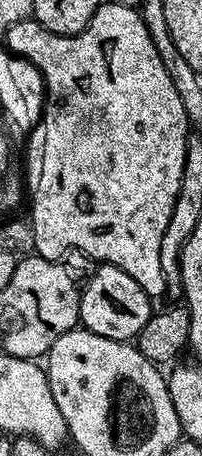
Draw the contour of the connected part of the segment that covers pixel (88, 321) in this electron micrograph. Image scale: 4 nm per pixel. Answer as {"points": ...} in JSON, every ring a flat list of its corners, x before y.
{"points":[[107,265,97,268,92,280,83,284,80,293,80,323,83,330,121,341,135,340,148,318,154,314,153,300,148,298,142,285,130,277,130,273]]}

